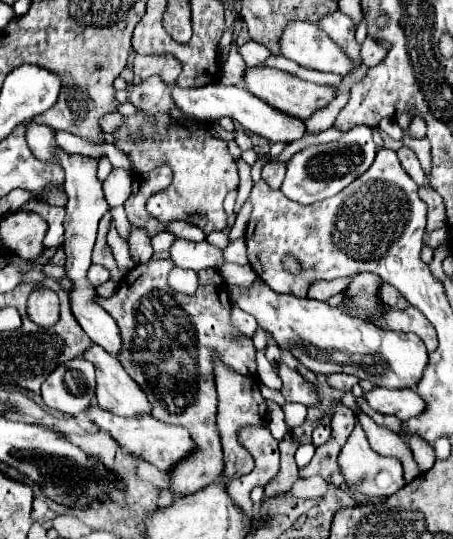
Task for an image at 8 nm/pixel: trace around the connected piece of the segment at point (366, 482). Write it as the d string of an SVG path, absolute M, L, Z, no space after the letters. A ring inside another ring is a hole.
M356 423L350 439L342 447L338 463L340 463L340 469L342 469L344 477L346 477L348 489L354 491L354 493L358 491L358 493L364 493L364 495L370 495L370 497L386 499L386 497L390 497L392 493L396 493L398 489L402 489L406 485L404 483L402 463L398 459L394 459L394 457L382 457L376 451L372 451L372 447L368 445L368 439L366 439L360 423Z

